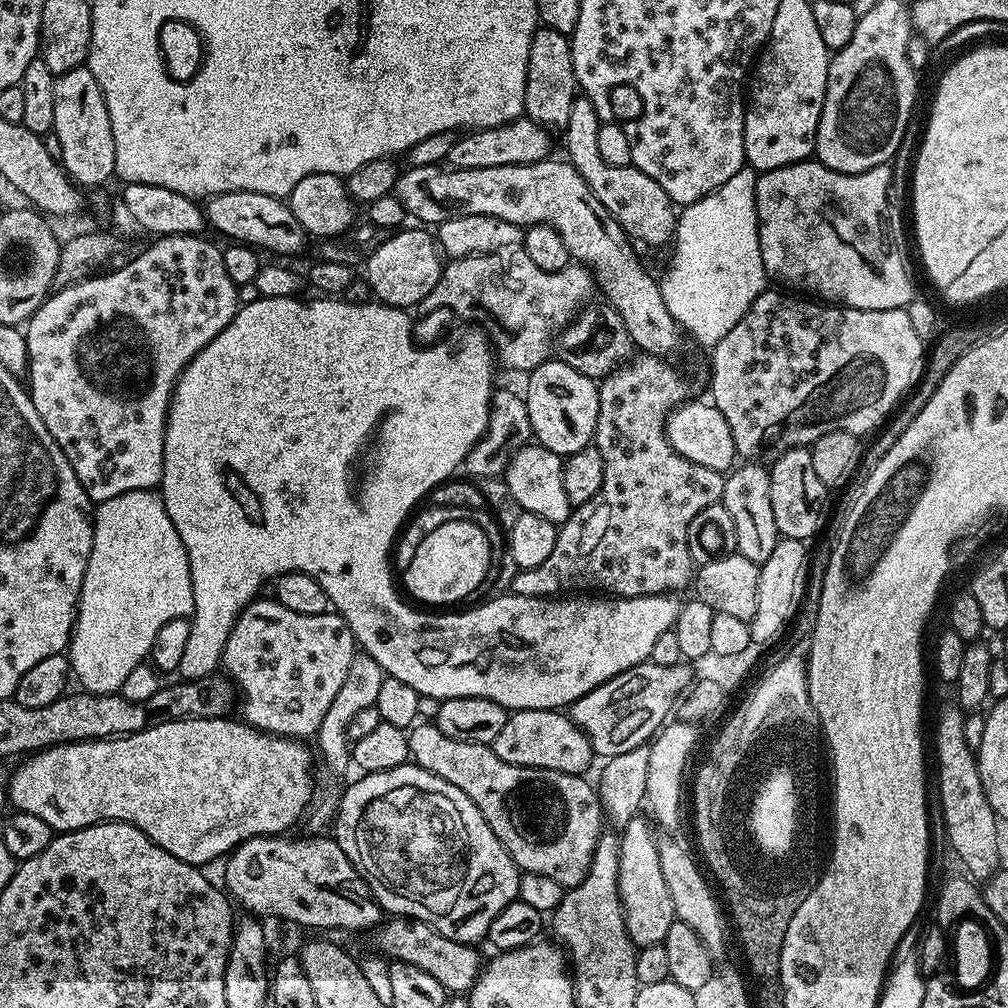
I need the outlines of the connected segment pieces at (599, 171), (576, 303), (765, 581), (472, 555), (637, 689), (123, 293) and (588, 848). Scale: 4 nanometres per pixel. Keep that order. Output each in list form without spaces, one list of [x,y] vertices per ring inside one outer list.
[[[577,95],[572,103],[570,118],[566,126],[562,129],[564,136],[564,148],[568,163],[582,174],[582,178],[590,186],[594,198],[610,210],[610,214],[622,226],[622,230],[633,241],[641,240],[644,244],[664,244],[673,239],[676,234],[677,209],[672,203],[672,199],[642,170],[635,166],[623,168],[622,166],[610,166],[610,162],[602,159],[602,154],[598,154],[598,130],[602,121],[597,116],[594,106],[583,96]]]
[[[523,247],[519,248],[503,248],[497,252],[479,252],[476,256],[457,256],[449,259],[447,263],[440,269],[440,281],[438,286],[434,286],[434,290],[430,290],[430,294],[426,294],[426,298],[422,298],[417,307],[417,313],[430,314],[436,312],[439,308],[449,308],[456,316],[461,316],[461,321],[475,322],[477,325],[483,326],[489,337],[490,343],[494,349],[494,356],[497,361],[500,360],[509,368],[512,372],[521,372],[521,374],[527,374],[533,372],[533,370],[549,359],[554,352],[554,341],[557,339],[558,333],[562,332],[569,324],[572,323],[574,317],[589,303],[593,292],[594,296],[594,277],[589,269],[581,266],[579,263],[569,263],[568,267],[562,269],[561,272],[547,272],[542,270],[542,266],[538,266],[530,259],[530,254],[526,254]]]
[[[781,538],[774,546],[774,554],[760,565],[758,578],[758,610],[754,610],[752,642],[768,646],[772,639],[787,626],[796,607],[805,599],[809,574],[810,548],[803,540]]]
[[[444,524],[440,532],[432,532],[432,536],[420,544],[420,552],[416,552],[412,568],[408,568],[408,584],[403,591],[412,595],[413,601],[421,600],[416,602],[424,606],[459,605],[460,595],[468,592],[469,586],[476,584],[476,579],[484,576],[486,554],[490,554],[490,545],[485,542],[484,536],[480,536],[477,528],[472,528],[472,524]]]
[[[645,662],[610,678],[602,686],[590,690],[590,694],[578,698],[570,705],[570,715],[573,722],[588,735],[597,757],[626,754],[635,747],[647,745],[656,736],[673,715],[678,701],[693,680],[693,669],[687,663],[658,666]]]
[[[186,235],[186,236],[161,236],[153,239],[153,244],[148,249],[137,251],[136,257],[132,259],[126,266],[121,268],[113,268],[105,271],[103,274],[89,276],[87,280],[79,280],[76,284],[69,284],[67,288],[61,288],[53,291],[48,299],[40,305],[40,309],[26,321],[26,335],[28,337],[28,370],[26,373],[26,388],[30,393],[34,402],[34,410],[38,410],[38,418],[42,418],[42,422],[46,422],[46,430],[50,430],[50,438],[54,438],[54,442],[58,442],[58,446],[62,450],[62,454],[66,454],[66,458],[70,462],[70,466],[74,470],[74,474],[78,474],[78,482],[82,482],[82,490],[86,490],[89,501],[99,502],[109,500],[110,498],[118,498],[118,494],[126,494],[130,490],[146,490],[147,488],[155,489],[162,478],[162,466],[164,465],[164,427],[168,421],[168,403],[172,401],[172,392],[176,389],[176,379],[184,373],[184,368],[192,361],[203,348],[210,343],[218,334],[222,334],[222,330],[226,330],[226,326],[232,319],[236,317],[236,309],[238,301],[236,298],[236,290],[238,285],[230,282],[230,274],[226,274],[226,262],[222,262],[222,251],[219,247],[215,248],[208,240],[203,240],[203,235]]]
[[[434,722],[417,723],[408,732],[408,754],[421,769],[438,774],[438,778],[450,782],[450,786],[458,786],[458,790],[462,790],[462,794],[466,794],[466,798],[482,810],[482,818],[486,818],[490,830],[494,830],[498,842],[502,842],[517,868],[554,878],[565,890],[576,888],[584,881],[594,858],[596,843],[602,835],[600,823],[604,824],[606,817],[601,808],[599,791],[593,785],[591,788],[583,775],[507,764],[492,752],[489,745],[456,741],[447,737]]]

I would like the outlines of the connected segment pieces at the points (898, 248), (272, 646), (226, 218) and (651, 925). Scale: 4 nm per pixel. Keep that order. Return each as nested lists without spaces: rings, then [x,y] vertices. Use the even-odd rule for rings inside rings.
[[[815,158],[799,160],[796,164],[787,164],[781,168],[775,168],[769,172],[761,172],[756,177],[756,213],[760,223],[760,249],[762,250],[762,262],[769,277],[776,280],[777,285],[788,290],[795,290],[800,294],[807,294],[812,298],[819,298],[824,302],[831,302],[836,306],[845,308],[857,308],[858,310],[894,310],[906,309],[914,299],[912,293],[912,276],[908,273],[908,252],[904,249],[904,228],[892,221],[892,208],[888,205],[888,187],[892,184],[892,172],[888,164],[879,164],[865,172],[858,174],[846,174],[835,172],[820,163]]]
[[[275,598],[264,599],[253,600],[240,611],[240,617],[234,622],[234,630],[230,630],[230,638],[226,638],[222,668],[242,697],[238,712],[240,708],[243,723],[257,728],[259,732],[307,741],[320,731],[322,718],[326,718],[330,702],[334,702],[346,679],[346,670],[350,670],[350,662],[357,654],[358,645],[344,617],[335,611],[294,614],[294,610],[286,610],[286,606],[279,604]]]
[[[223,192],[207,197],[203,211],[209,225],[216,227],[232,242],[243,242],[257,250],[277,252],[280,256],[292,256],[304,248],[304,227],[294,218],[287,203],[279,196],[254,194],[253,192]]]
[[[636,815],[618,836],[620,842],[618,890],[624,907],[624,925],[637,949],[651,944],[663,944],[674,919],[670,890],[666,890],[662,866],[658,863],[658,840],[657,837],[652,837],[653,825],[651,823],[648,825],[643,818],[643,815]]]

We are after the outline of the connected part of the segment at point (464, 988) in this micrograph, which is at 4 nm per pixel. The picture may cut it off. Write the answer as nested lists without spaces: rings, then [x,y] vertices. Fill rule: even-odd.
[[[393,915],[379,925],[379,932],[381,948],[379,951],[389,961],[410,962],[410,966],[418,966],[418,970],[426,970],[426,974],[438,978],[438,982],[444,987],[445,993],[467,993],[480,976],[482,959],[480,960],[479,954],[476,953],[477,949],[471,944],[459,944],[450,938],[446,938],[426,922],[414,920],[407,916]]]

